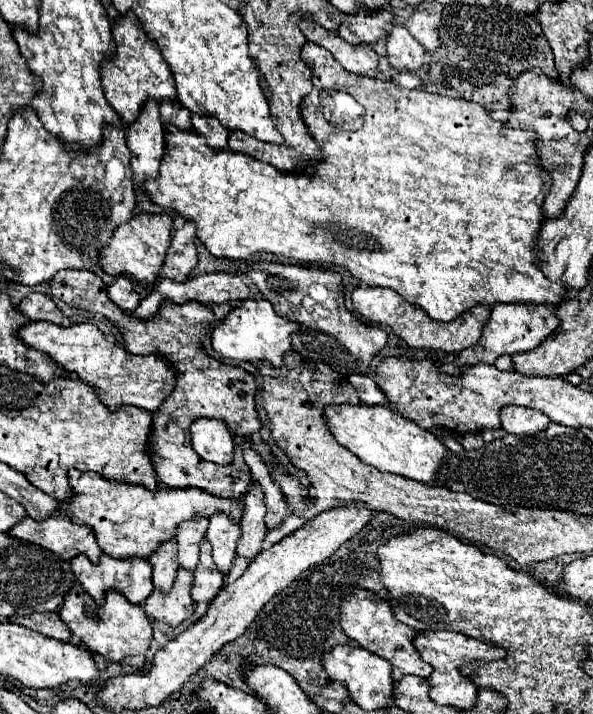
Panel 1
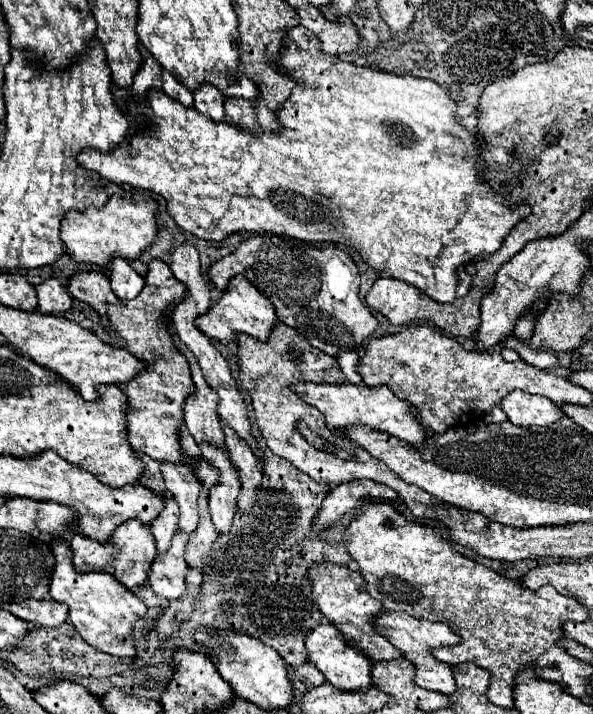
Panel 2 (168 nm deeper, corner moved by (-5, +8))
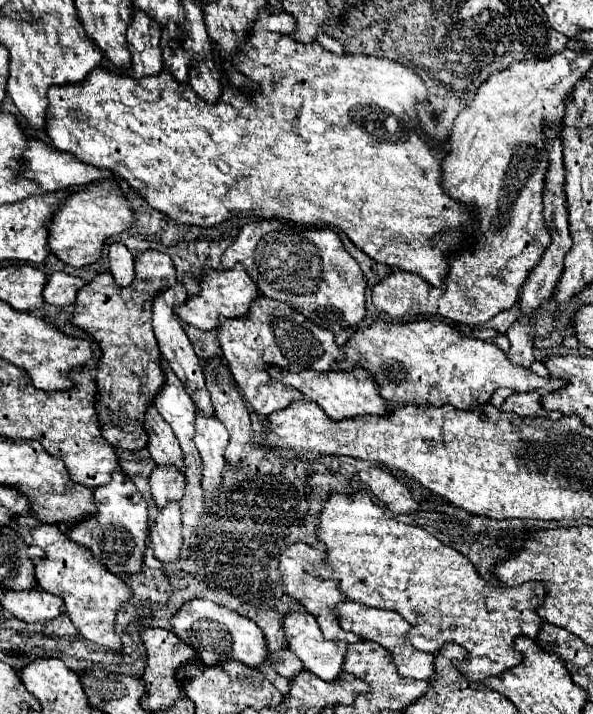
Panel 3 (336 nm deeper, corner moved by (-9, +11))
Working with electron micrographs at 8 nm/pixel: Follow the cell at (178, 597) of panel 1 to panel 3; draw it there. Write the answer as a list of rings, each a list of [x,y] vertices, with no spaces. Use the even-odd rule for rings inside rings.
[[[179,503],[157,509],[155,523],[151,527],[151,543],[155,559],[161,563],[177,561],[181,553],[181,507]]]

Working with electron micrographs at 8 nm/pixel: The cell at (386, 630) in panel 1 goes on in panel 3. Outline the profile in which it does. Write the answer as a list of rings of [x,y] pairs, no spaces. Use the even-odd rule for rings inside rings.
[[[293,543],[293,545],[289,545],[279,555],[278,570],[281,573],[281,581],[283,581],[283,591],[287,595],[291,595],[293,599],[297,599],[317,619],[317,623],[319,623],[319,627],[321,627],[321,631],[323,631],[323,635],[327,639],[333,639],[333,641],[341,639],[345,643],[355,643],[355,641],[359,641],[359,637],[353,635],[353,633],[343,631],[339,627],[339,623],[337,623],[337,615],[335,615],[335,605],[339,601],[345,601],[347,597],[337,589],[335,581],[331,581],[331,579],[319,579],[319,577],[313,577],[313,575],[305,573],[305,565],[321,563],[323,559],[325,559],[325,555],[321,551],[305,545],[305,543]]]

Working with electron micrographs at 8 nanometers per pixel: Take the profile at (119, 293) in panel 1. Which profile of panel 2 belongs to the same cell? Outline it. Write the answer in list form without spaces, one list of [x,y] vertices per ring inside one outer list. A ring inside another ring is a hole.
[[[123,258],[113,260],[113,270],[111,270],[109,278],[111,278],[113,292],[121,300],[131,300],[131,298],[139,296],[139,292],[143,290],[143,284],[145,284],[145,280]]]

